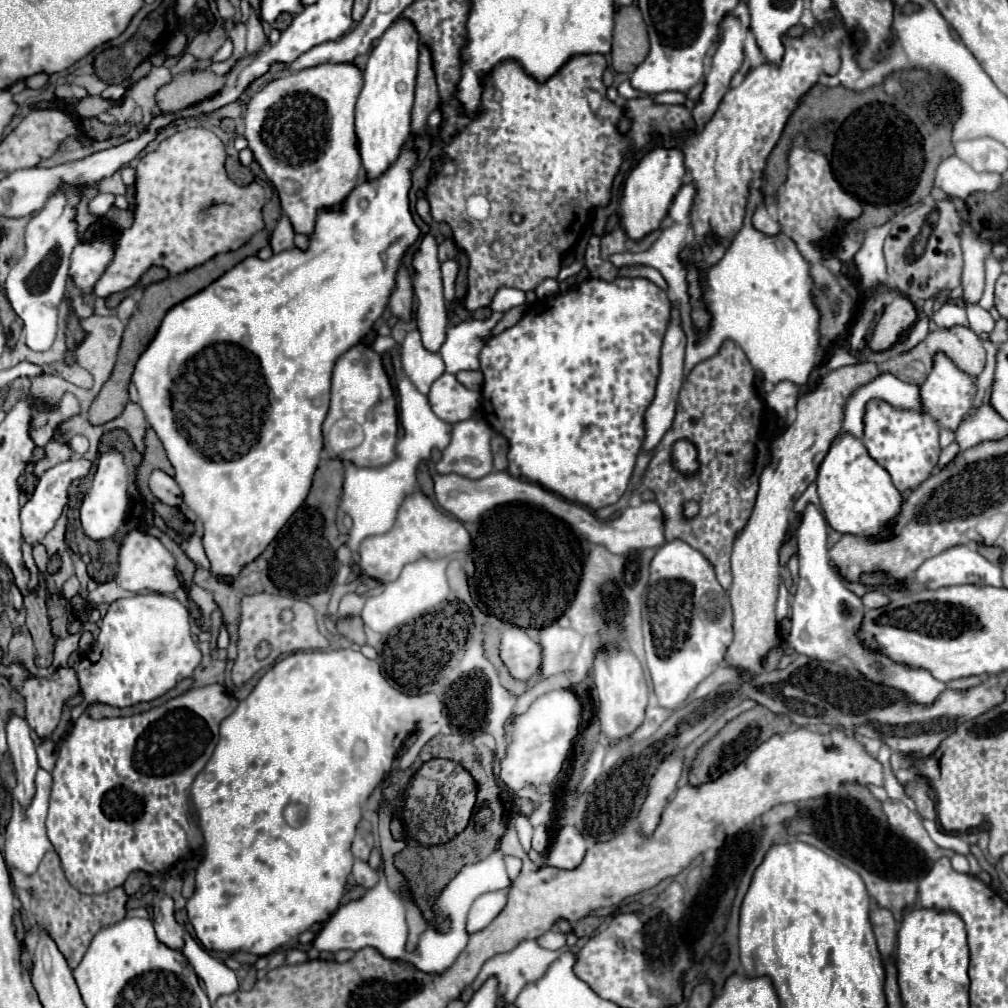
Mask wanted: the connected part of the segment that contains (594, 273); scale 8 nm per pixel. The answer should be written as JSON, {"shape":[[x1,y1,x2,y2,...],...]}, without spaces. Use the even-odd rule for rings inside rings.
{"shape":[[592,235,589,239,588,246,585,251,585,265,590,272,591,277,602,280,611,281,618,276,617,268,607,259,603,259,600,255,599,247,600,238]]}

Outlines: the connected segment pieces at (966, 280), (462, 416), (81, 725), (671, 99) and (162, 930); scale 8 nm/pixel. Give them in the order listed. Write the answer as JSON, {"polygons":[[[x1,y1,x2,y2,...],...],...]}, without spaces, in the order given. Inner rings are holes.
{"polygons":[[[967,224,961,232,961,248,963,248,963,300,965,302,977,302,983,294,983,282,985,282,985,260,991,254,991,242,979,238,973,234,971,226]],[[443,374,433,382,427,400,439,418,449,418,449,424,455,424,473,416,481,394,459,384,453,374]],[[211,684,211,686,203,686,203,688,191,688,185,694,157,706,151,708,147,712,135,714,135,716,127,716,127,718,101,718,101,720,93,720,87,714,81,714,71,732,61,740,59,744,59,752,57,752,57,764,53,768,53,788,51,788,51,798,49,798,49,816,47,816,47,836,55,848,55,852,61,858,65,876,69,880,69,884,73,888,77,888,83,894,103,894,109,892,117,886,123,886,123,882,127,880,127,876,135,870,143,870,147,874,161,874,167,872,187,850,187,832,189,832,189,788,195,780,195,776,203,770,203,766,207,764,207,760,211,758,217,740,219,740,219,724,223,718,227,718,233,710,237,708,237,700,225,690,225,686,221,684]],[[661,92,653,96,655,104,683,104,685,102,685,94,681,92]],[[161,896,155,906,153,906,153,926,155,926,155,934,157,938,173,948,173,950,183,950,183,926,179,926,175,922,175,916,173,916,173,900,169,896]]]}

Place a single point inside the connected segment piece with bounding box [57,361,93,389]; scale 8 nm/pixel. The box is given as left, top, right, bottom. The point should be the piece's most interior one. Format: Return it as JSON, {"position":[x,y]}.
{"position":[75,374]}

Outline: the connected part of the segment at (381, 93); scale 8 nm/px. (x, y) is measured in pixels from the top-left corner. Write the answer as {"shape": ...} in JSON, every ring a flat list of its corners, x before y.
{"shape":[[405,18,393,22,371,50,363,72,365,86,355,108,355,136,357,150,367,180,377,180,399,158,401,148,411,134,411,108,415,94,419,58,419,36,413,24]]}

